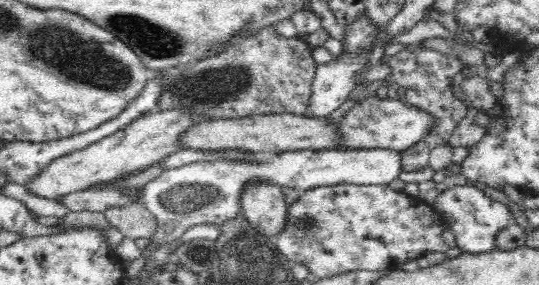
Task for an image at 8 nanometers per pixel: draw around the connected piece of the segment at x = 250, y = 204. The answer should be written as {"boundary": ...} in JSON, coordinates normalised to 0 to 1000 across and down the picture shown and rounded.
{"boundary":[[[464,639],[445,723],[458,775],[486,825],[508,828],[531,800],[534,730],[523,663],[499,639]]]}

